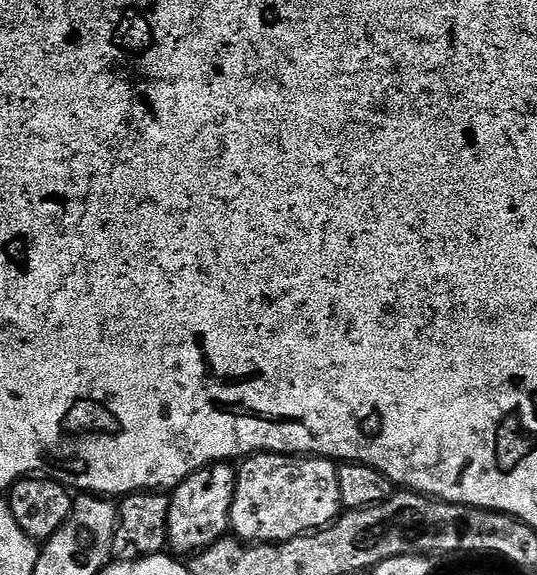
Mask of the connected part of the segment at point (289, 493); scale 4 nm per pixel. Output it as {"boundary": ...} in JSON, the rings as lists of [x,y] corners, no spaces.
{"boundary":[[[253,453],[243,458],[236,475],[230,529],[245,543],[289,541],[331,525],[342,512],[337,462],[326,457]]]}

